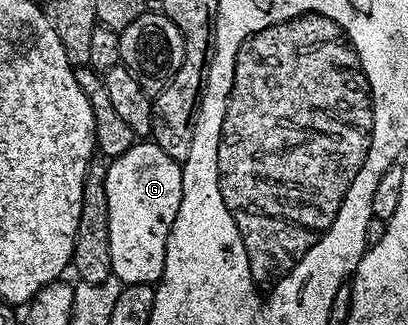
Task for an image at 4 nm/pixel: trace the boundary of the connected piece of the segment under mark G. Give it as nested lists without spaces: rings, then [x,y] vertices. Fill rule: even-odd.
[[[152,140],[134,141],[123,156],[109,162],[109,171],[105,181],[107,192],[107,216],[109,217],[109,243],[111,244],[111,268],[113,277],[124,285],[155,284],[163,276],[165,253],[167,252],[167,236],[171,232],[171,224],[179,212],[179,204],[183,196],[182,163],[171,160],[163,148],[159,148]]]

